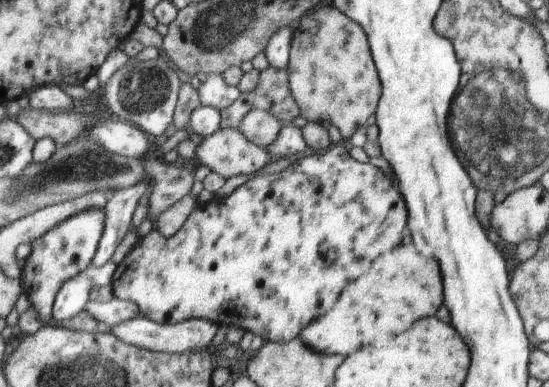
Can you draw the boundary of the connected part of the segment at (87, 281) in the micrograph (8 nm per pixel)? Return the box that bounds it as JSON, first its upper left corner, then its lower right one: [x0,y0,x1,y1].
[52,261,116,324]

